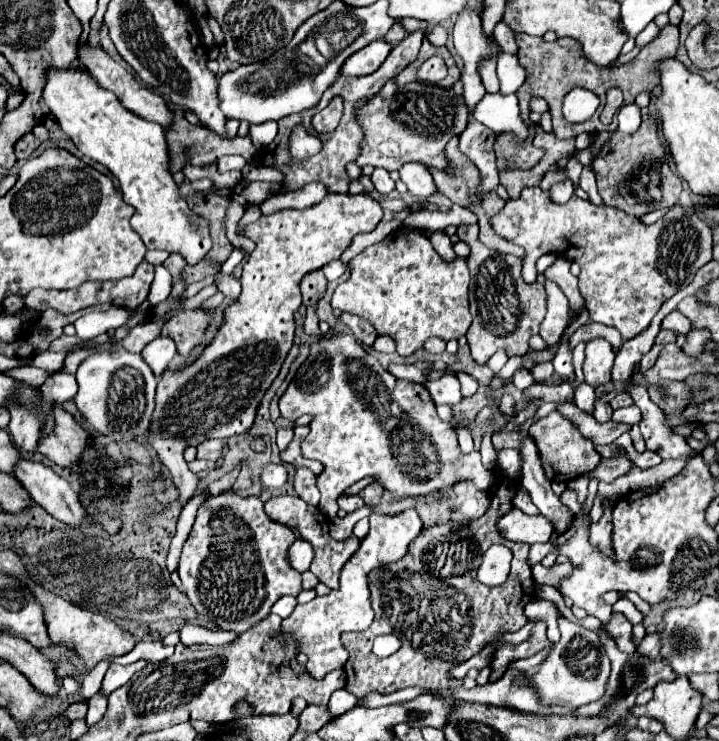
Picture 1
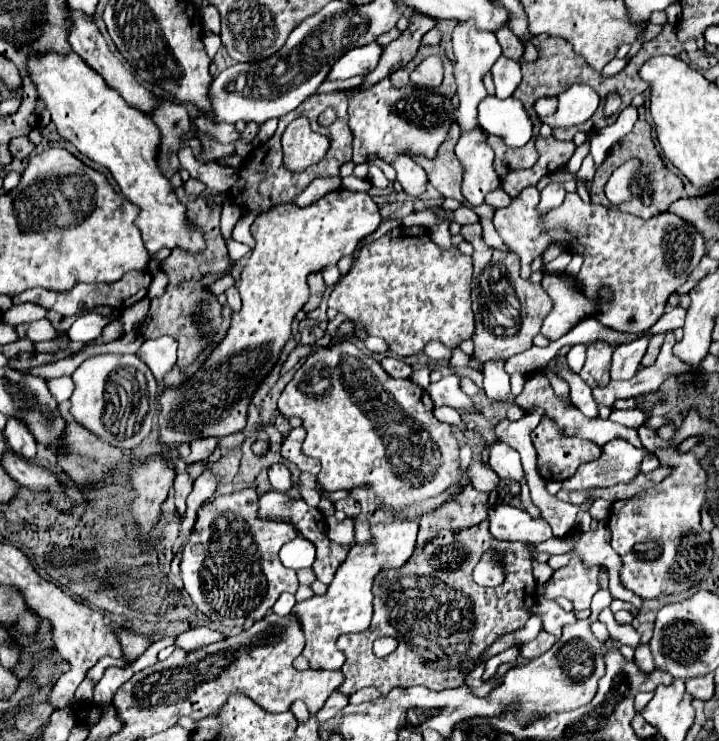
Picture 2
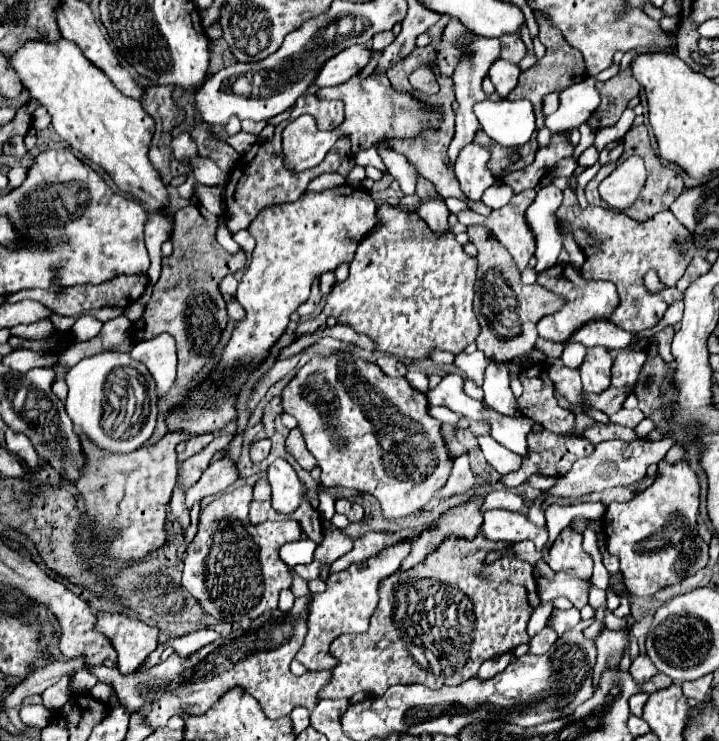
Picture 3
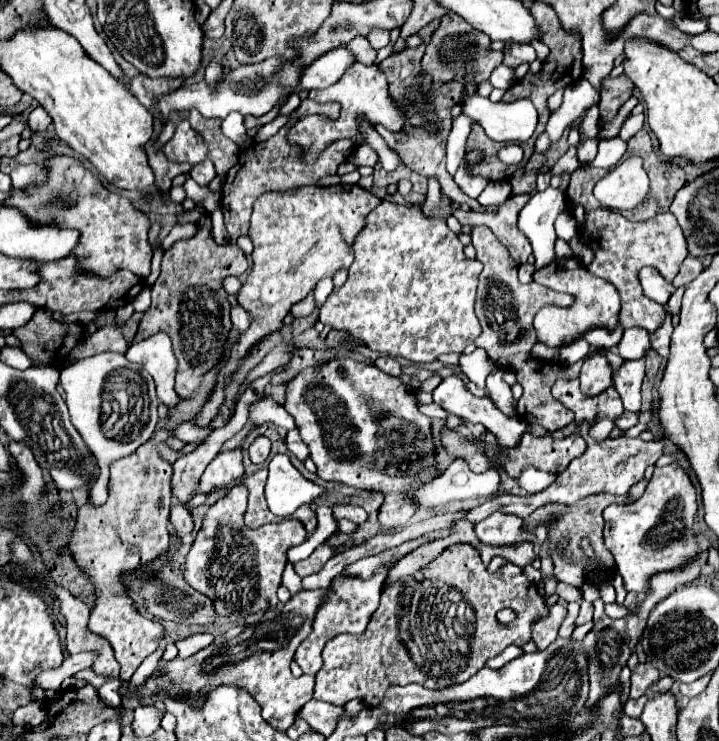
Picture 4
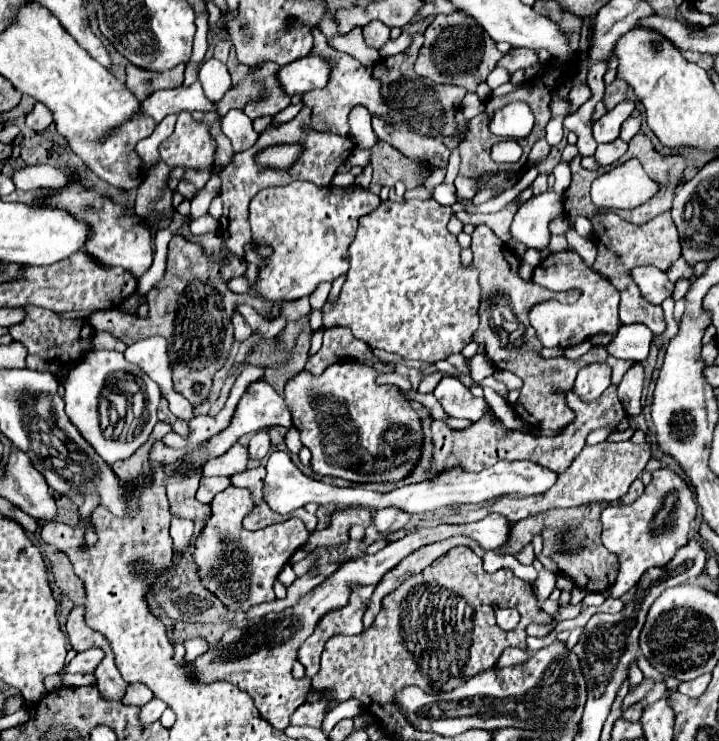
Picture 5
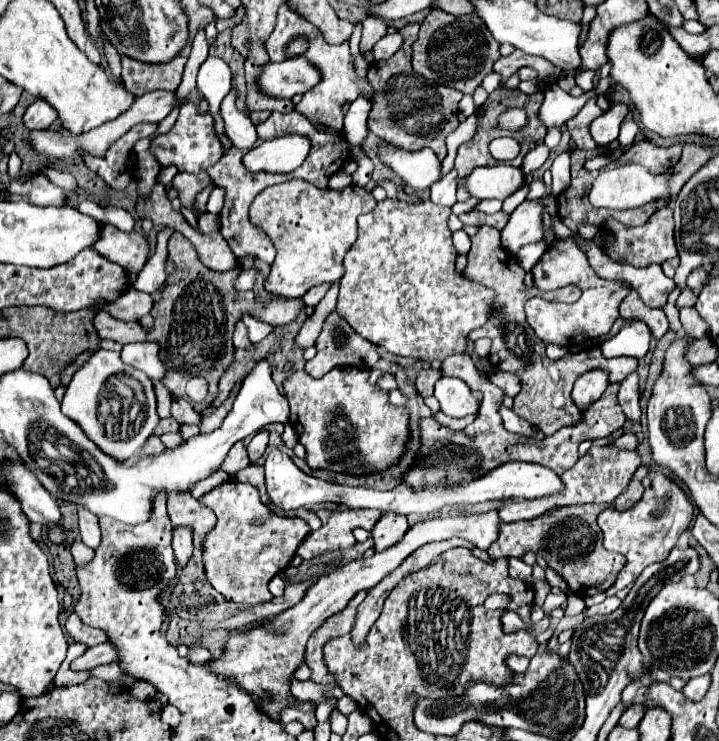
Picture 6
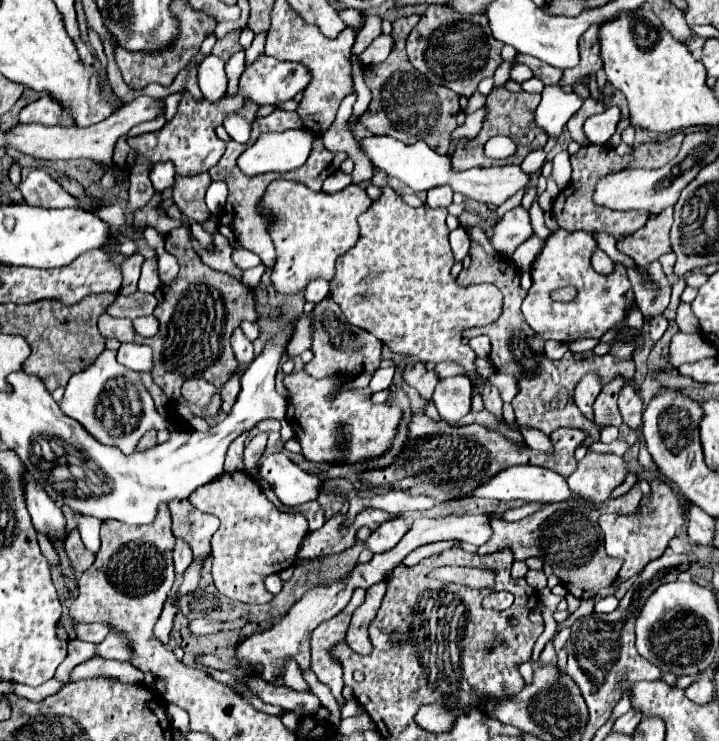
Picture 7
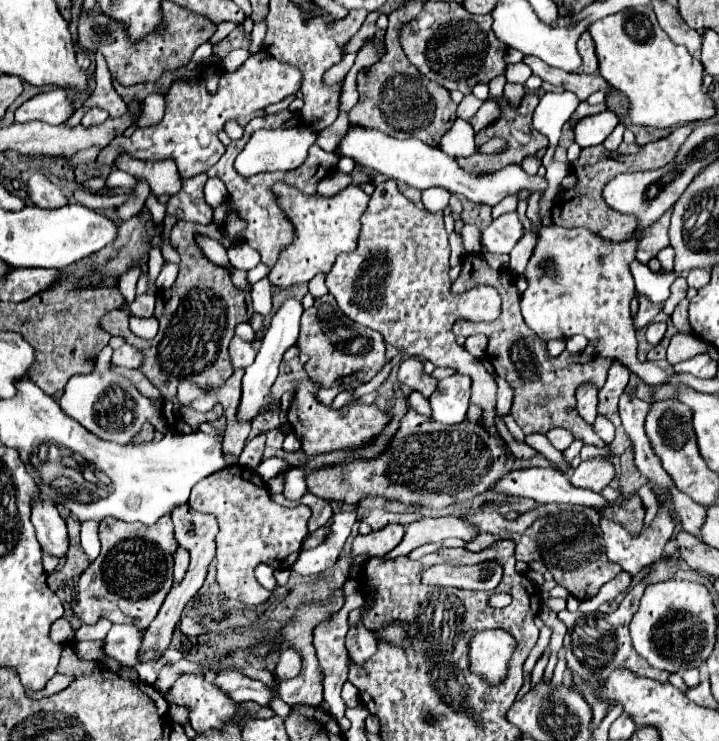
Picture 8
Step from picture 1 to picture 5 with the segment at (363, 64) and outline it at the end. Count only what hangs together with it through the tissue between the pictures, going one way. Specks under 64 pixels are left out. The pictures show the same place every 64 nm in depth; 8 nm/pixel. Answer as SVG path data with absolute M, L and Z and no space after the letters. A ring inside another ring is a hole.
M316 56L298 58L276 72L276 80L288 96L306 94L328 82L328 64Z

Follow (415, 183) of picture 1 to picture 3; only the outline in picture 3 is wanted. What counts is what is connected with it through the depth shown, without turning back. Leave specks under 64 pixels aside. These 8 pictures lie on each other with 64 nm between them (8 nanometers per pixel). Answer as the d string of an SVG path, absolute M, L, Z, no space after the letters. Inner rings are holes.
M378 142L378 144L376 144L376 150L378 150L382 162L386 164L388 174L392 174L392 176L400 182L400 190L402 190L404 194L414 194L418 172L404 160L404 156L400 156L400 154L394 152L392 148L388 148L384 142Z

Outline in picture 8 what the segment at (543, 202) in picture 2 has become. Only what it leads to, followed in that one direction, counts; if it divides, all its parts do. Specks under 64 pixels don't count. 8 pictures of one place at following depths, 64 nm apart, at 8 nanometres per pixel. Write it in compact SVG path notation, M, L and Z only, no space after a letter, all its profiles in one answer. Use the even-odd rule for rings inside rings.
M516 212L504 214L496 218L484 232L482 232L482 254L498 254L500 250L512 250L512 246L522 236L522 224L518 222Z

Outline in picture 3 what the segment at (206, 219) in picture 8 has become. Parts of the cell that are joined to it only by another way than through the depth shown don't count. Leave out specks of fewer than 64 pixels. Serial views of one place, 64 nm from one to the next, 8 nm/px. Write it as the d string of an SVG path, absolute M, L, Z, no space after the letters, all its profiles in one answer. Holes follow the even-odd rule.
M196 158L190 162L194 166L194 178L198 184L204 186L216 186L216 184L224 184L228 174L224 174L210 158Z

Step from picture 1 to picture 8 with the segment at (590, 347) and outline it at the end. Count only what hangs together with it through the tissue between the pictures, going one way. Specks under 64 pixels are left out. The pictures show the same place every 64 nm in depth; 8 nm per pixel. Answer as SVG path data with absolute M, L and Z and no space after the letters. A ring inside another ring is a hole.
M582 384L576 392L576 400L578 400L578 404L576 404L578 414L588 424L592 424L598 414L598 390L592 388L592 384Z

